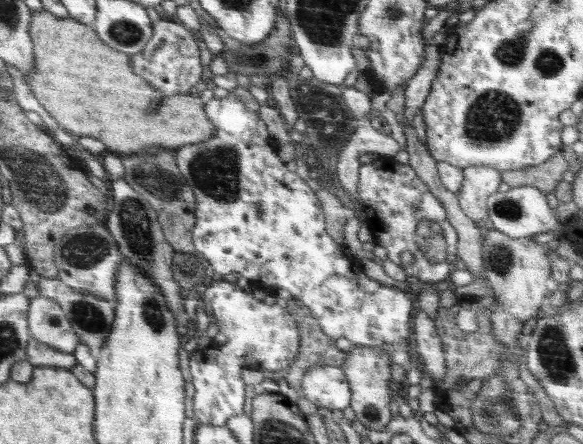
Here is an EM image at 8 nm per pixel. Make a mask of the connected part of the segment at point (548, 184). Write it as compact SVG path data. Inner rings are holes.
M561 154L549 158L541 165L527 165L522 169L515 169L504 173L504 182L510 188L532 185L548 193L553 193L560 185L559 180L565 174L567 162Z

